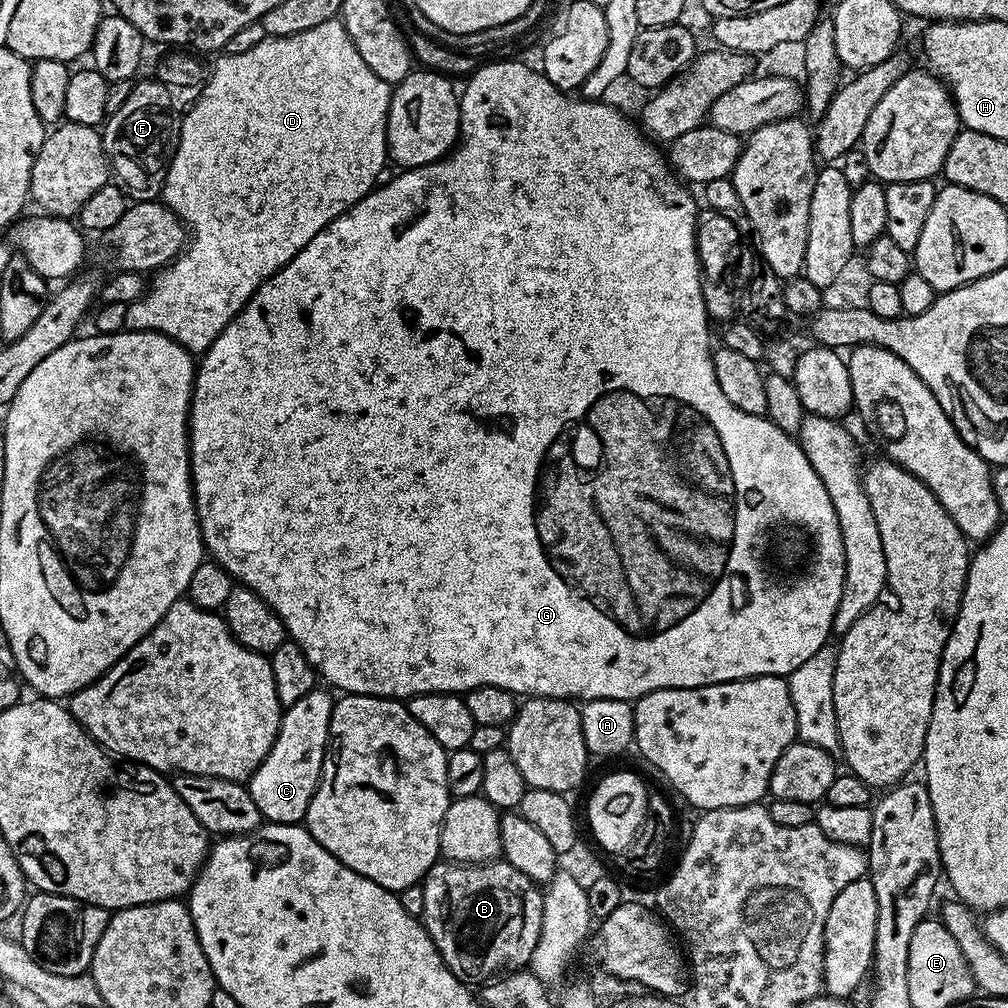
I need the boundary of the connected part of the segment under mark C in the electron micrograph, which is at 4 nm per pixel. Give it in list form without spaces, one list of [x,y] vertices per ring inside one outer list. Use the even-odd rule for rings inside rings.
[[[317,686],[310,694],[298,698],[298,702],[287,705],[280,718],[280,729],[274,738],[274,746],[270,746],[270,754],[258,766],[258,770],[246,782],[250,798],[254,798],[254,806],[258,806],[261,817],[274,824],[300,824],[308,815],[308,807],[316,787],[320,784],[320,771],[324,765],[324,753],[328,746],[328,731],[332,721],[332,705],[334,696],[331,691]]]

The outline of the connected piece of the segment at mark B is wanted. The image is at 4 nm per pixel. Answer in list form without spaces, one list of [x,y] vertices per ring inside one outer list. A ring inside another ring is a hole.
[[[497,858],[487,864],[437,862],[424,875],[424,915],[422,923],[449,970],[460,980],[488,982],[509,970],[520,970],[529,963],[542,930],[544,893],[522,870],[514,870],[507,860]]]

